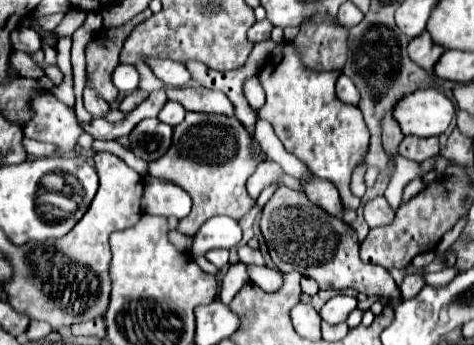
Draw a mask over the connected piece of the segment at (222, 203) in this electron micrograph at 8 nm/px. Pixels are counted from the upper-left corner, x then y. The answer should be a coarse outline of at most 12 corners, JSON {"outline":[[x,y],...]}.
{"outline":[[187,112],[149,176],[191,196],[179,232],[255,202],[251,136],[237,118]]}

